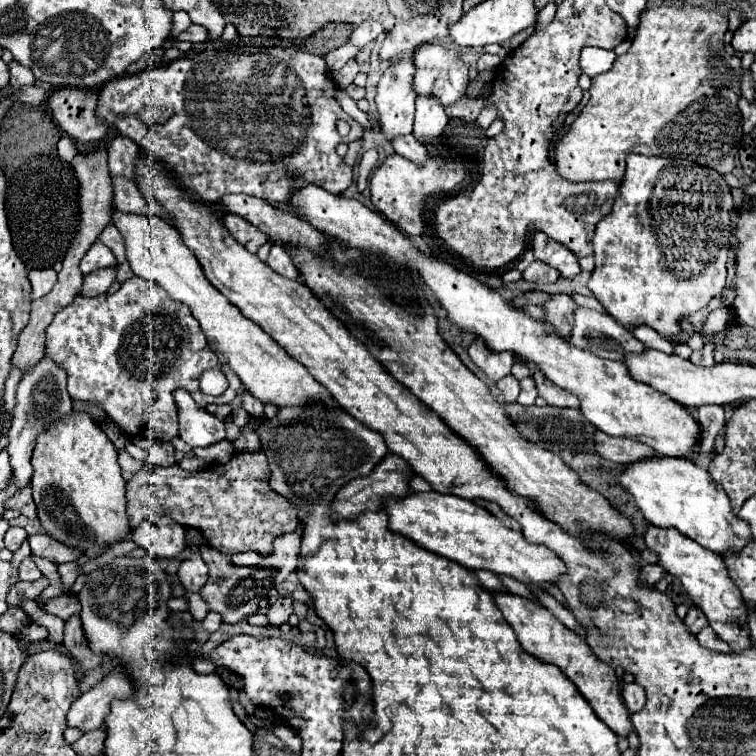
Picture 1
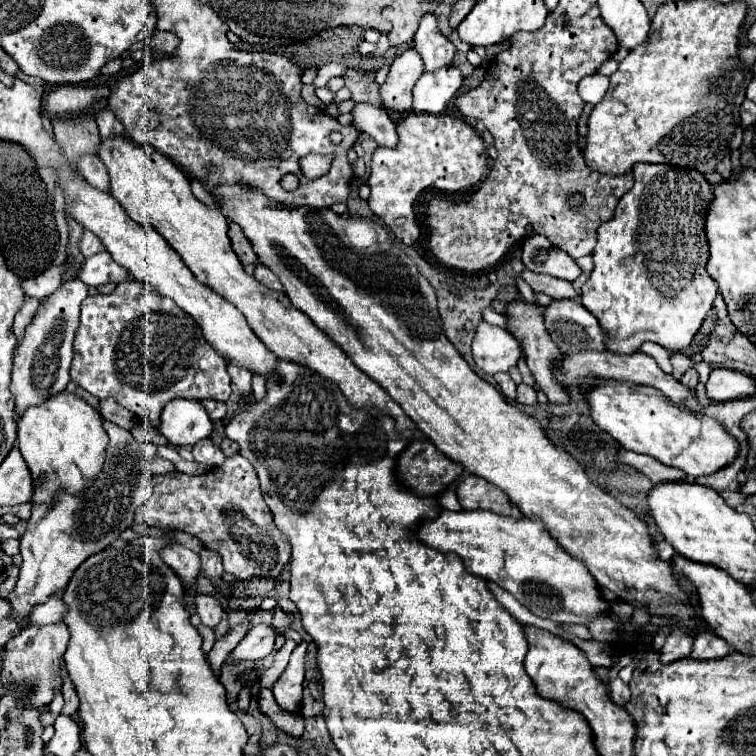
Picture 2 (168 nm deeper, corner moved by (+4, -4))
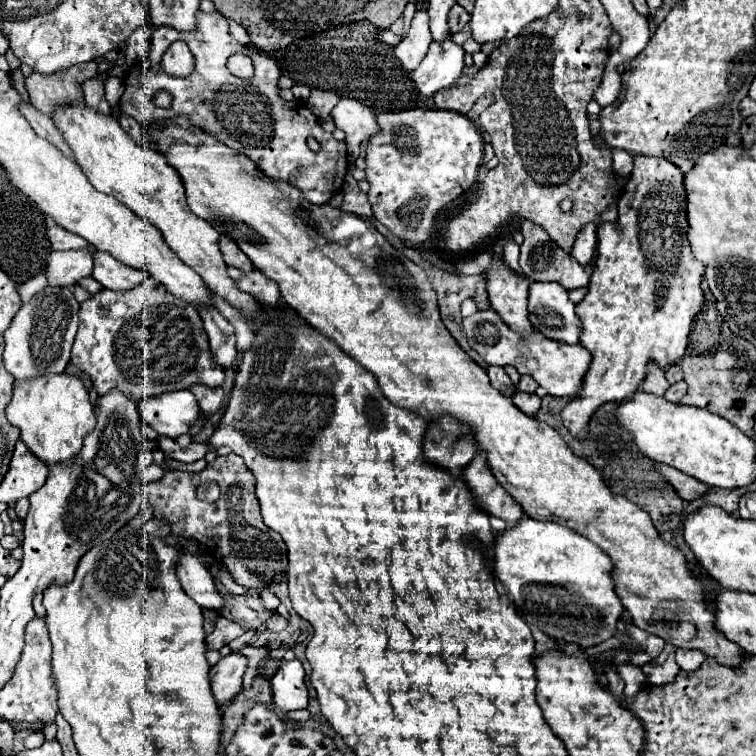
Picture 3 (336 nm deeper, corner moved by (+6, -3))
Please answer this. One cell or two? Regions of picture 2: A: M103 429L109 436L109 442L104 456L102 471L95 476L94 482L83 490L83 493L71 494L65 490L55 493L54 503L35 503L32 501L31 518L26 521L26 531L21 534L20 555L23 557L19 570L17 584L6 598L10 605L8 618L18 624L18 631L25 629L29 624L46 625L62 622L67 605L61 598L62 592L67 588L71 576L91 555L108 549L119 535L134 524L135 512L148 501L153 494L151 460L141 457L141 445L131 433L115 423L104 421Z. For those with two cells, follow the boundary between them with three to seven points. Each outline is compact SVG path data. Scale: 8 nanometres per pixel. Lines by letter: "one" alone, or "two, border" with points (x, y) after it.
A: two, border (60, 595), (53, 595), (37, 605), (29, 614), (30, 623)

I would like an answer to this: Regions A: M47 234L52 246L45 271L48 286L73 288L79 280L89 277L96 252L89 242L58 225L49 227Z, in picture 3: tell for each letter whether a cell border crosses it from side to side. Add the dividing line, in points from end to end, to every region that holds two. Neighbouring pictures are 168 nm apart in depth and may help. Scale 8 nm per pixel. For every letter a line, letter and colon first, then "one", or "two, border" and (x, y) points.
A: two, border (90, 247), (71, 249), (52, 251)

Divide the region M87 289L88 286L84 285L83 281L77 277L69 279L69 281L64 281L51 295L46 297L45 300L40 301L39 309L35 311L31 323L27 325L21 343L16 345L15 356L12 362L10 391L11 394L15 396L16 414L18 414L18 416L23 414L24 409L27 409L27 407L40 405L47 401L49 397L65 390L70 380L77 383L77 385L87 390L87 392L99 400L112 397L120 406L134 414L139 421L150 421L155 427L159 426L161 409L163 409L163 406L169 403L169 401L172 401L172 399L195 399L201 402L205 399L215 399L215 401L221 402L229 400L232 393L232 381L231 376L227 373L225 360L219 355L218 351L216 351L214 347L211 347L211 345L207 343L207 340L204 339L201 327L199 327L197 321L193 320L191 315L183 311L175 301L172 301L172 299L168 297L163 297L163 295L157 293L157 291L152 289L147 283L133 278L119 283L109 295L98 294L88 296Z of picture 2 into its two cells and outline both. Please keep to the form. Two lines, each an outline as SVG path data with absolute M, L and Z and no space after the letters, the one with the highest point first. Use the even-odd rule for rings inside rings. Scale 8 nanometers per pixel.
M77 277L64 281L57 290L40 301L21 343L16 345L12 362L10 391L15 396L16 414L20 416L31 405L40 405L65 390L70 382L73 343L80 325L81 302L88 297L88 286Z
M130 278L119 283L112 293L86 297L80 306L80 325L73 343L70 380L97 399L112 397L138 420L159 426L163 406L172 399L205 399L226 402L231 396L232 381L225 360L204 339L201 327L175 301L163 297L147 283Z

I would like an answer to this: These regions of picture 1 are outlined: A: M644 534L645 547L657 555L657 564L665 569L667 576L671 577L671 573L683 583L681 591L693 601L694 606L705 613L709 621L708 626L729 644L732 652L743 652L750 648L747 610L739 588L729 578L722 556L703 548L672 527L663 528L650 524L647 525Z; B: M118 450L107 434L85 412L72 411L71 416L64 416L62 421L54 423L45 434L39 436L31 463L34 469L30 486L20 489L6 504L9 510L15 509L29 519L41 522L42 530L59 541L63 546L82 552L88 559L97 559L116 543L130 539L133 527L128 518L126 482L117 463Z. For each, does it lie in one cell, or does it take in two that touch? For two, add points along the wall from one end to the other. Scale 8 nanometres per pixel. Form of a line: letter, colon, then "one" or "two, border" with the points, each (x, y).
A: one
B: two, border (30, 485), (33, 501), (38, 517)

